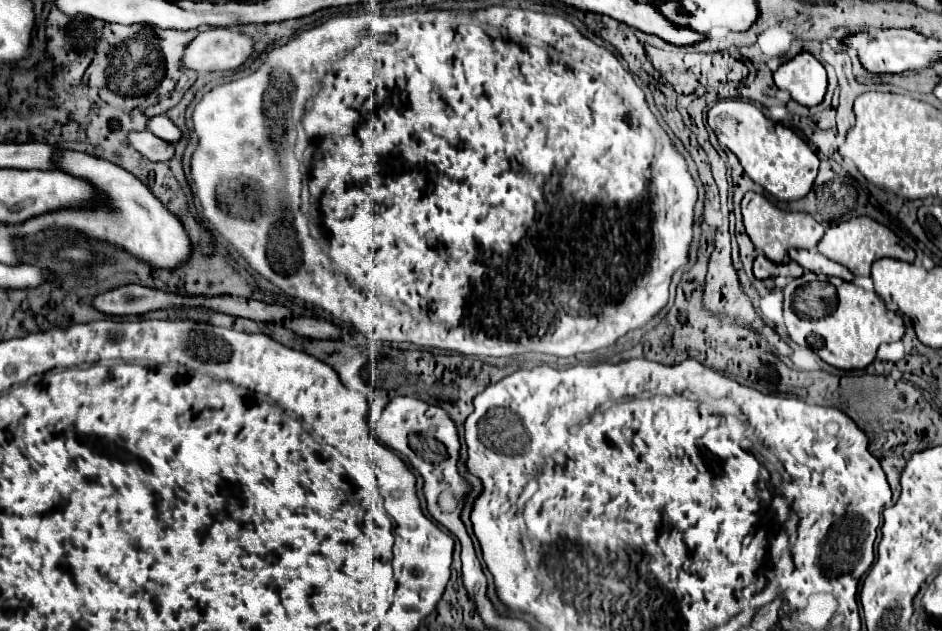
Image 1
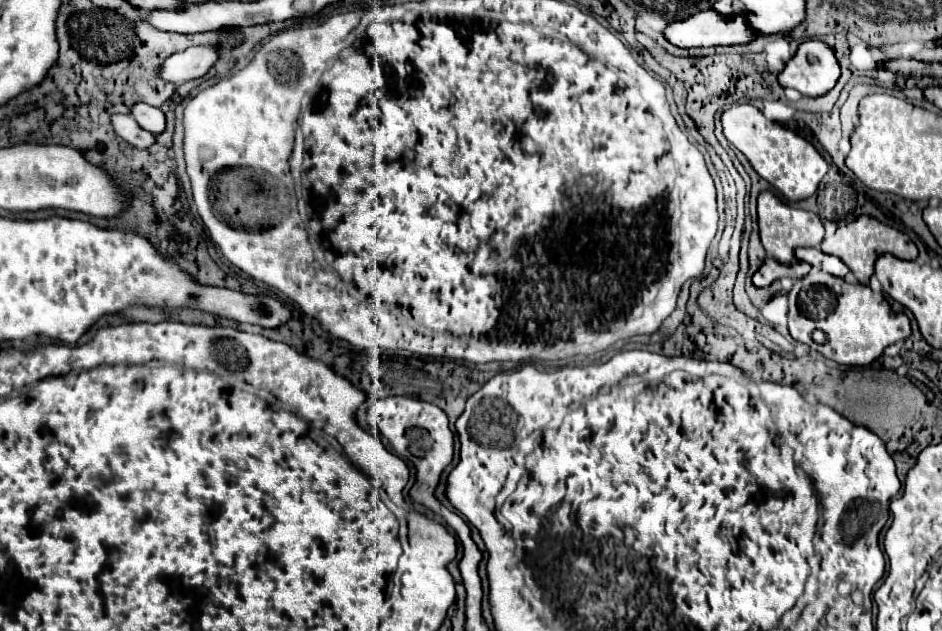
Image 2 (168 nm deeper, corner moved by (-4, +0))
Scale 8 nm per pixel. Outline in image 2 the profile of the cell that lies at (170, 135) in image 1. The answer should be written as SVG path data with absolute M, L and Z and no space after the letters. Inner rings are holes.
M134 103L132 109L130 109L130 115L136 119L136 123L142 129L146 129L154 135L164 131L166 119L164 119L164 113L158 107L150 107L148 103Z

